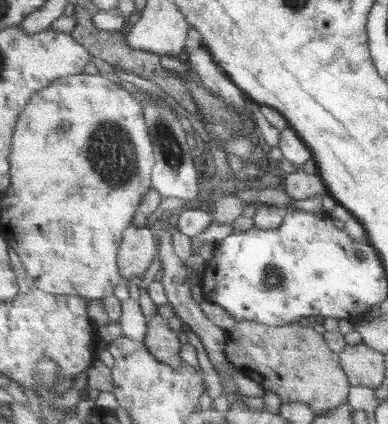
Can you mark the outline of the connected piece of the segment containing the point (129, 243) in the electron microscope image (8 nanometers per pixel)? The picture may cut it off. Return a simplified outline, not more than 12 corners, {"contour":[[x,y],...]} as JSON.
{"contour":[[127,228],[119,252],[125,278],[146,275],[158,256],[152,228]]}

